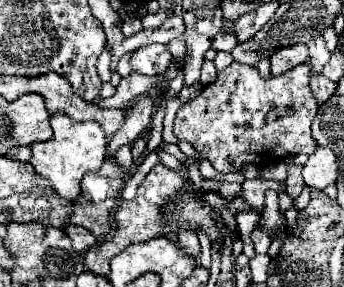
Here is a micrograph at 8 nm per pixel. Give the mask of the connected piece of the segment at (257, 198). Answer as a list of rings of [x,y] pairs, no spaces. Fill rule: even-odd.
[[[264,178],[244,180],[244,184],[242,184],[242,196],[246,198],[246,202],[252,208],[262,208],[264,206],[264,194],[266,194],[266,190],[272,190],[272,186],[280,188],[280,184],[284,184],[284,182],[264,180]]]

